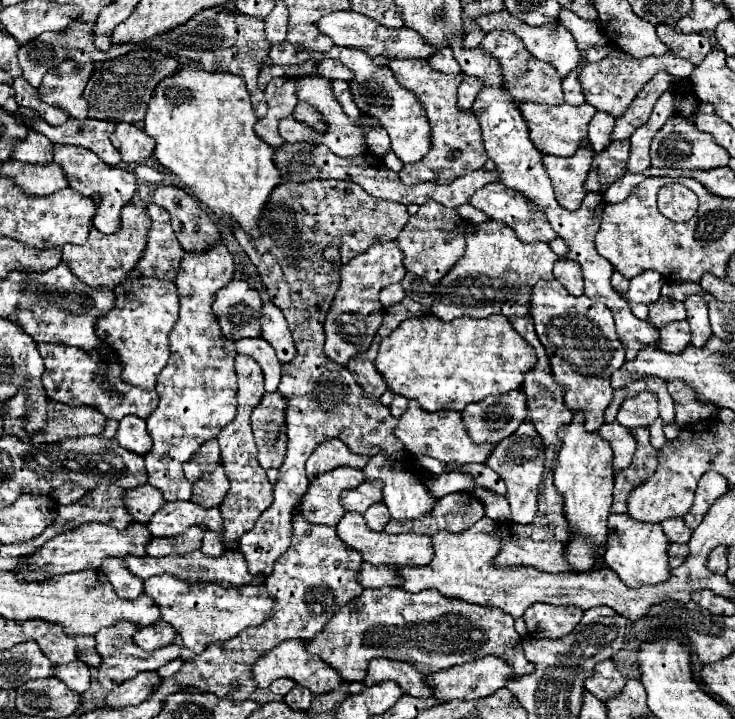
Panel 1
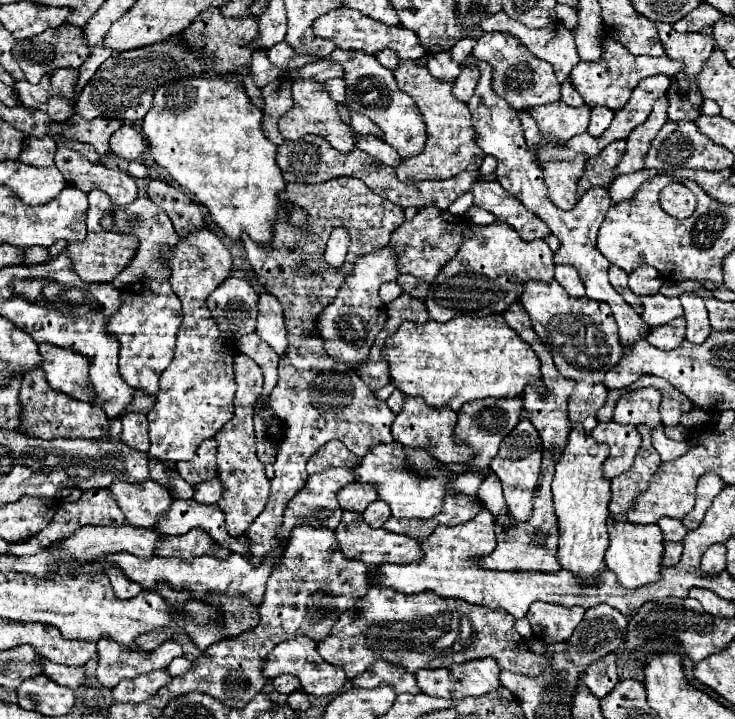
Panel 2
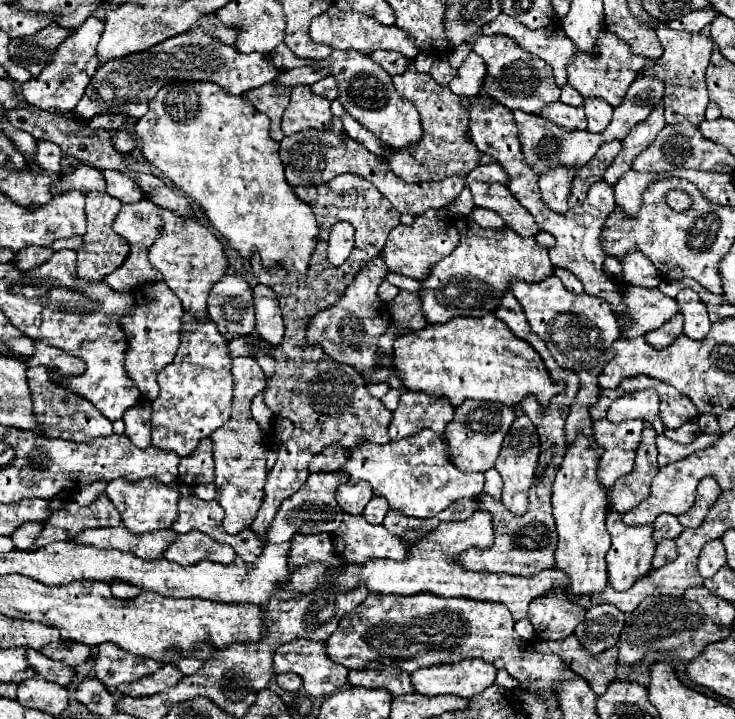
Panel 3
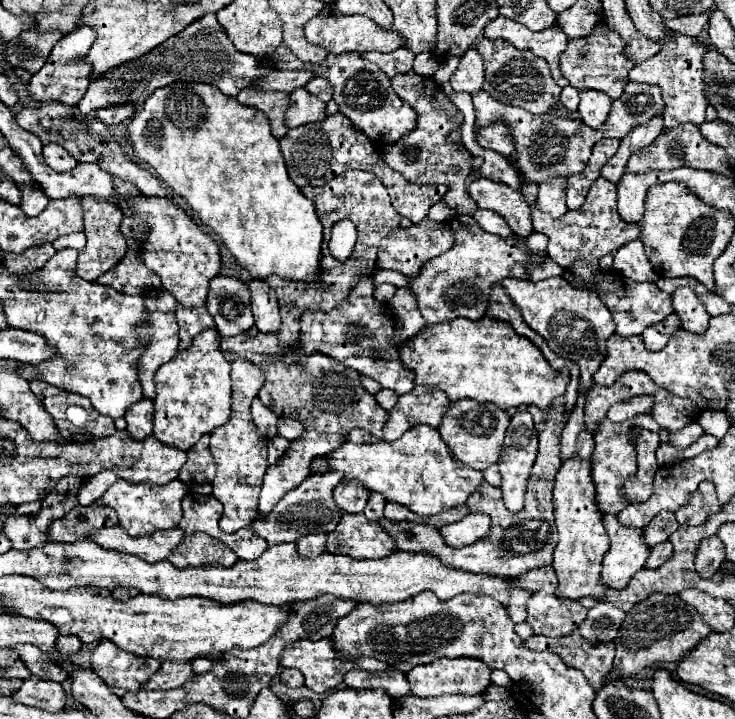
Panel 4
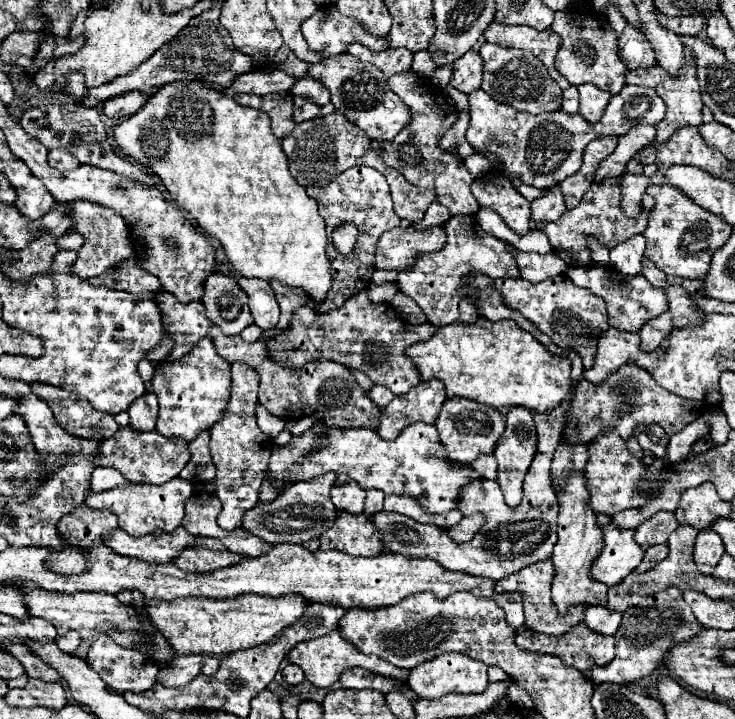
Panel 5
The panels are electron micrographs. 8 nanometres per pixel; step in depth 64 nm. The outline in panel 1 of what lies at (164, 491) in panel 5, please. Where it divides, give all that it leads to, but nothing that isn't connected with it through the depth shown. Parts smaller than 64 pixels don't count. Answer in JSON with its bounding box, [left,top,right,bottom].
[126,484,164,524]

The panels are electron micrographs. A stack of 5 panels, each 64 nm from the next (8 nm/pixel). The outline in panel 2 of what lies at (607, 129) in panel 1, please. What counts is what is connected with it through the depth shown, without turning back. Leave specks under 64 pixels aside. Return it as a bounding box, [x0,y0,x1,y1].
[588,108,614,138]

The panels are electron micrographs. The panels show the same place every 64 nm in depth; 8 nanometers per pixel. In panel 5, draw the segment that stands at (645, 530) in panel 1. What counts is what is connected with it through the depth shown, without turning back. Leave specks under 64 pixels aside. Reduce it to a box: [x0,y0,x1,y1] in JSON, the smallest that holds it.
[592,514,644,586]

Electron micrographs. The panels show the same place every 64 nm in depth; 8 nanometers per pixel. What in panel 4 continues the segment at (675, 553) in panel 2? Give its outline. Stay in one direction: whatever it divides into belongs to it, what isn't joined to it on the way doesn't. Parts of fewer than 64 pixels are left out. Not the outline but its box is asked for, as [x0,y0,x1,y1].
[646,542,672,568]

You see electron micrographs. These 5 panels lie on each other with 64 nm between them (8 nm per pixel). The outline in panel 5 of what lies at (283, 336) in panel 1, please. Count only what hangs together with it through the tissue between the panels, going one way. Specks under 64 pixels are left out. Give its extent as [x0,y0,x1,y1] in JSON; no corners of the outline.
[238,278,280,330]

